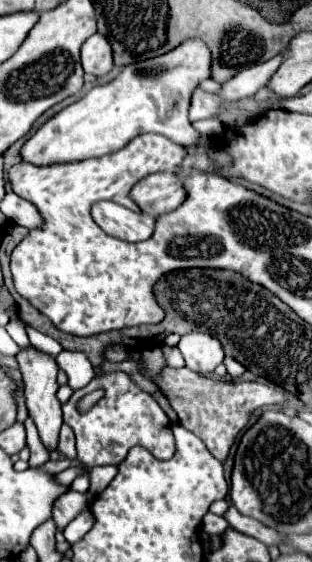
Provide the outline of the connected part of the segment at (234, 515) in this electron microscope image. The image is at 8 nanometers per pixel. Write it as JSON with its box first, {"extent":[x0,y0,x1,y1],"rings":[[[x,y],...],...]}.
{"extent":[224,505,282,545],"rings":[[[230,505],[230,509],[224,513],[224,519],[228,521],[228,527],[232,527],[234,531],[240,531],[248,537],[254,537],[266,545],[280,545],[282,543],[282,535],[276,533],[274,529],[262,525],[260,521],[242,515],[234,505]]]}

